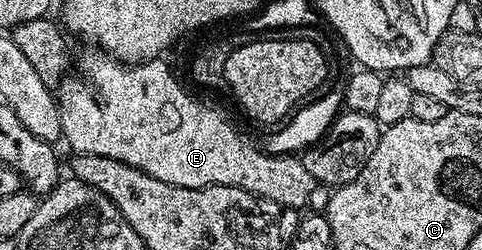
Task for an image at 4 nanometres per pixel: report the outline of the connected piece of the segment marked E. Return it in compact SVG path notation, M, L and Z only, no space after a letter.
M96 48L90 50L90 54L81 58L81 78L70 77L62 81L55 94L61 117L61 138L69 141L73 154L107 156L111 160L131 164L131 168L139 168L149 176L155 176L155 180L164 180L179 188L243 188L255 196L296 211L312 200L315 183L311 172L303 168L300 157L269 154L260 145L252 146L219 111L192 98L181 87L180 80L173 75L165 60L153 58L150 62L126 64Z

